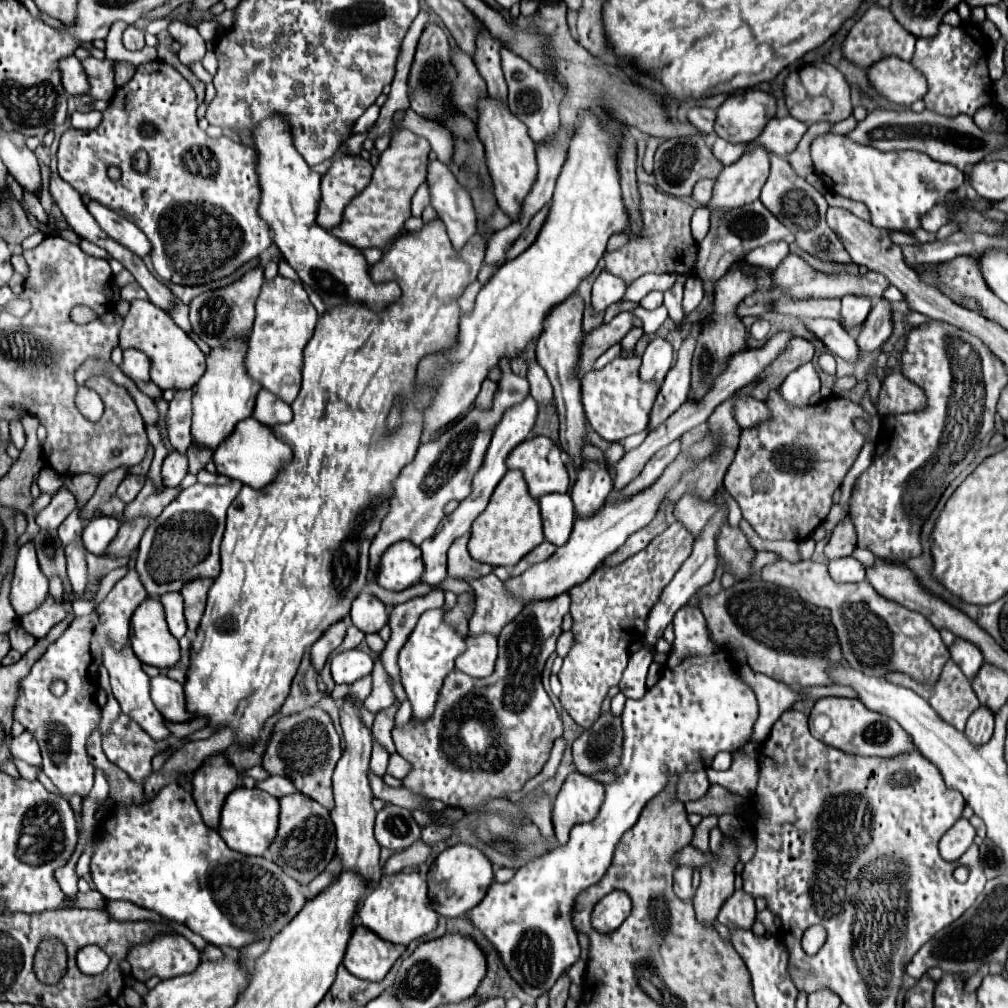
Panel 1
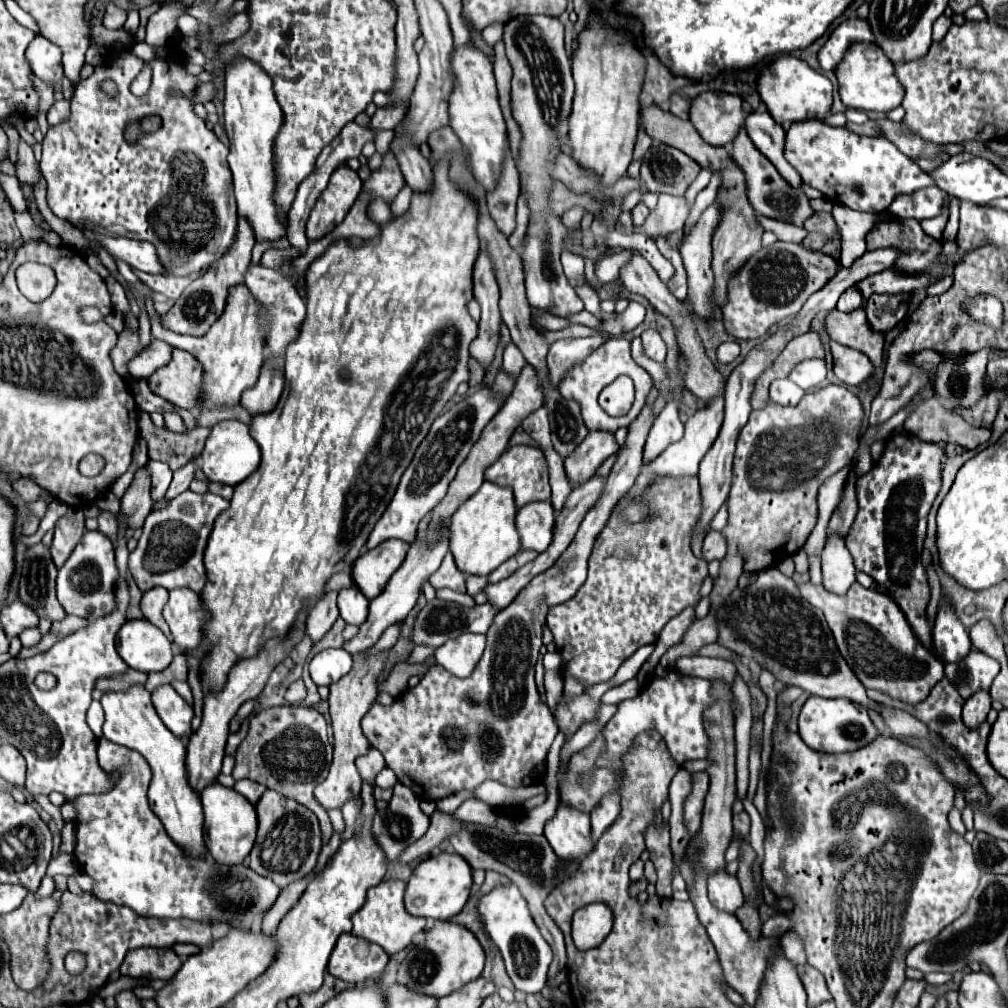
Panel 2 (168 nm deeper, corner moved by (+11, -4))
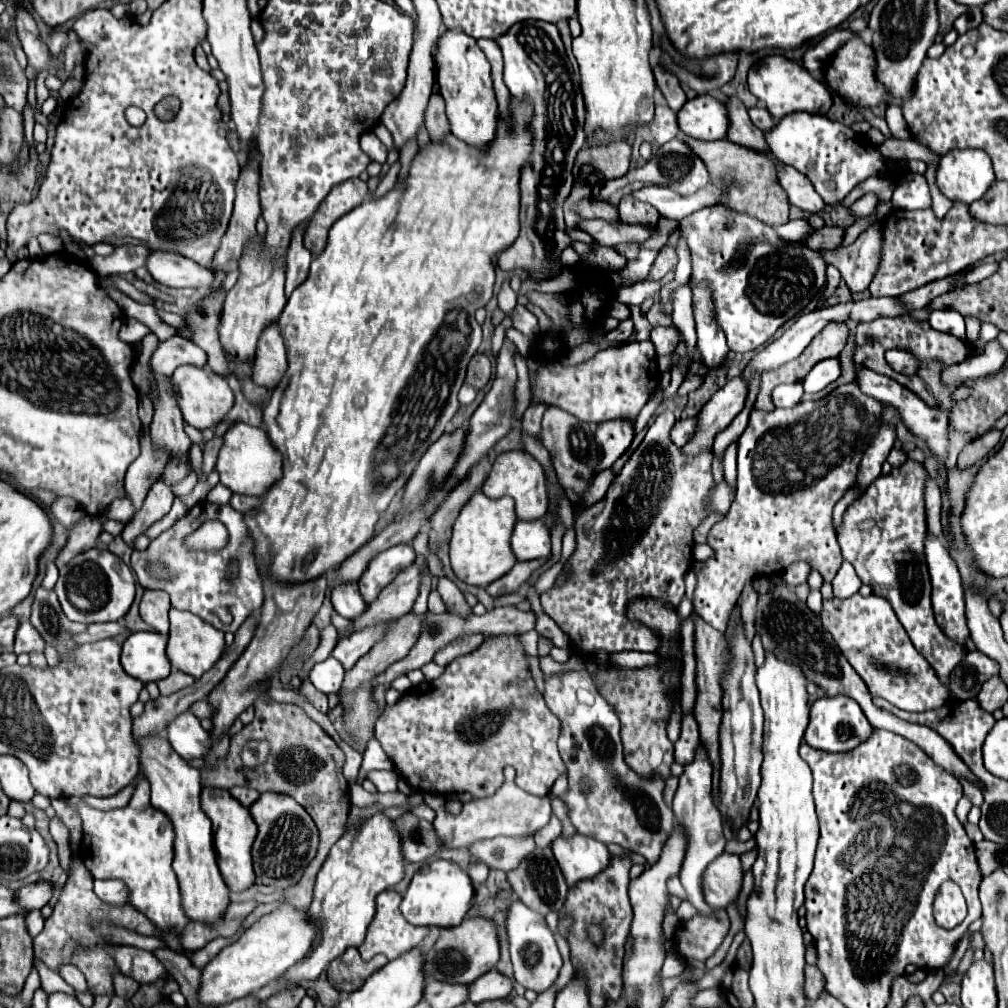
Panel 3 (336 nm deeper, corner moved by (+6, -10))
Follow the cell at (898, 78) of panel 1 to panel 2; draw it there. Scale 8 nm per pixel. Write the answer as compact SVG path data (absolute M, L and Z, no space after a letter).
M856 42L852 44L840 64L834 70L838 78L838 92L840 100L848 108L858 108L858 110L876 110L876 112L890 112L892 108L900 106L902 100L902 88L900 82L896 80L894 66L890 60L884 56L882 48L876 46L874 42Z

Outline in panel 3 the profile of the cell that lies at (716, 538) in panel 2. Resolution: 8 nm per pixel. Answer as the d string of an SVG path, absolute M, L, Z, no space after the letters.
M697 544L695 548L693 548L693 558L697 560L697 562L705 562L705 560L709 560L709 558L713 558L713 548L711 546L707 546L707 544Z

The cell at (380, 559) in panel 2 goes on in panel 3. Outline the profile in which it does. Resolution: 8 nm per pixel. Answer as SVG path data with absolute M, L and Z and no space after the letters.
M399 544L393 546L389 550L385 550L383 554L377 554L377 558L373 558L373 562L369 562L365 574L359 578L359 590L361 596L367 604L371 604L377 594L405 568L411 566L415 560L415 552L411 546L407 544Z

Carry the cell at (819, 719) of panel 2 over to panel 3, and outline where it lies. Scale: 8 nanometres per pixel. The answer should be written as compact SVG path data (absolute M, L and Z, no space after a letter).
M823 696L823 698L815 700L811 706L811 718L809 718L809 726L805 730L805 742L811 748L835 754L835 752L849 752L849 750L857 748L871 734L873 734L873 728L855 700L845 698L845 696L835 696L835 698Z

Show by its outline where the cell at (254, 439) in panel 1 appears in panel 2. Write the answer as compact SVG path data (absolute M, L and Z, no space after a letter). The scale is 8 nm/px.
M224 420L218 422L200 454L202 470L210 482L222 482L222 484L240 484L240 480L246 480L252 472L256 472L256 464L260 464L260 448L252 440L248 426L240 420Z

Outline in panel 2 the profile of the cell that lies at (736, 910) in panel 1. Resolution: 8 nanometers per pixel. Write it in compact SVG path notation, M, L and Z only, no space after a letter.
M718 870L708 878L708 898L716 908L724 912L736 912L744 904L744 894L740 890L738 878L726 870Z

